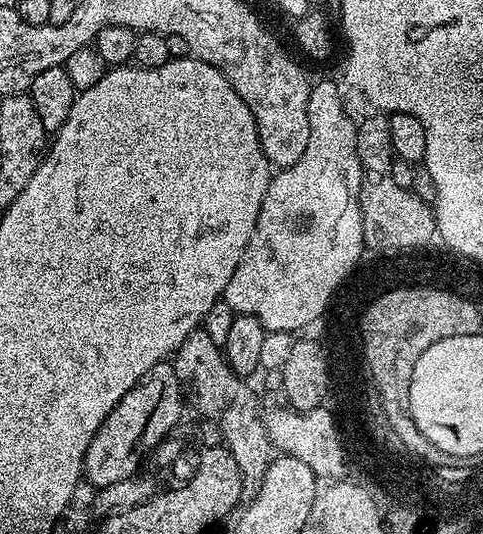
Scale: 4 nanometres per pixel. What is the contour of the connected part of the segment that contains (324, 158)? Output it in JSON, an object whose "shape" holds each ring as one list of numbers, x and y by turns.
{"shape":[[314,81,310,85,307,120,307,148,304,149,303,156,295,160,295,164,278,169,270,177,257,223,251,232,251,240,223,295,234,314,255,316,267,332,298,332,302,323,318,314,329,291,341,281,345,271,353,266,360,245,357,207,361,204,362,173,361,161,357,155,358,123,349,119,345,102,341,99,341,90,335,83]]}

